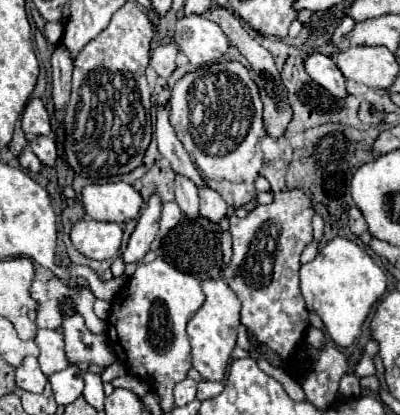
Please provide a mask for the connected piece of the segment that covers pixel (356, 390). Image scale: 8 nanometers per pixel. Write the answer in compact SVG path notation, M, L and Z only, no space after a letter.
M344 374L340 380L340 396L344 398L360 398L360 382L354 374Z

